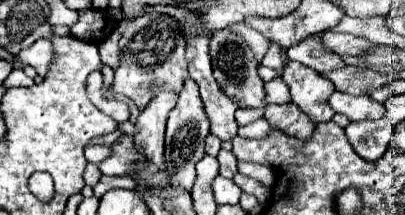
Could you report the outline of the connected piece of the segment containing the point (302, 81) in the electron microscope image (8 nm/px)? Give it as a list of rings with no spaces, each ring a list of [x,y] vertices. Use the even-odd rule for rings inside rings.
[[[286,61],[282,79],[290,87],[292,103],[298,105],[314,125],[320,125],[334,117],[334,111],[328,105],[328,97],[334,93],[334,85],[318,71],[294,61]]]

